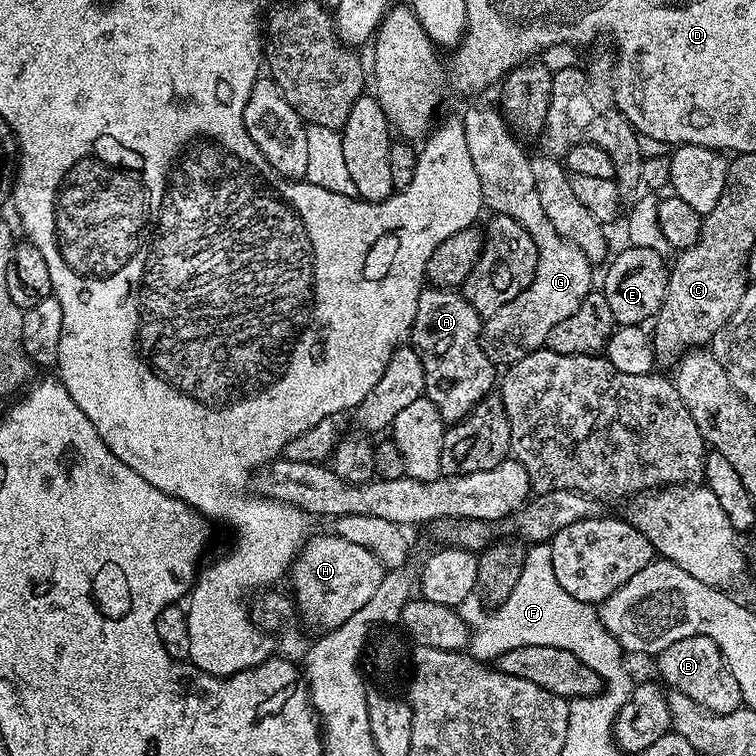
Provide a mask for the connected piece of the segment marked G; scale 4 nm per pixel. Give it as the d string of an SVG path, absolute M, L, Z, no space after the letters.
M476 104L462 113L466 146L470 149L474 170L478 170L478 182L482 182L484 208L493 208L491 211L495 215L514 218L514 222L534 238L534 246L538 246L538 270L534 282L530 282L518 298L487 316L480 329L480 344L489 360L497 366L507 366L526 358L528 352L545 347L550 330L582 306L594 288L594 264L571 240L562 238L562 234L554 230L554 222L546 218L546 210L542 210L542 202L538 199L538 186L534 186L534 174L530 171L529 153L524 153L519 144L521 141L508 127L507 120L493 108Z

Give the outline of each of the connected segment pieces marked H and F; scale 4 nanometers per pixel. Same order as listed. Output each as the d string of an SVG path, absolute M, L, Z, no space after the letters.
M313 535L305 540L290 569L290 592L299 615L312 624L321 624L324 630L336 628L346 622L354 610L362 610L362 606L370 602L374 590L378 590L378 582L382 582L386 571L370 550L355 545L347 535L339 535Z
M536 542L525 551L522 570L499 601L497 612L485 620L472 620L470 624L470 652L481 662L495 661L506 650L518 650L522 646L552 646L567 648L577 661L600 675L601 681L613 680L623 673L625 653L616 639L604 629L599 611L586 602L578 602L566 594L554 578L552 549L547 543Z

